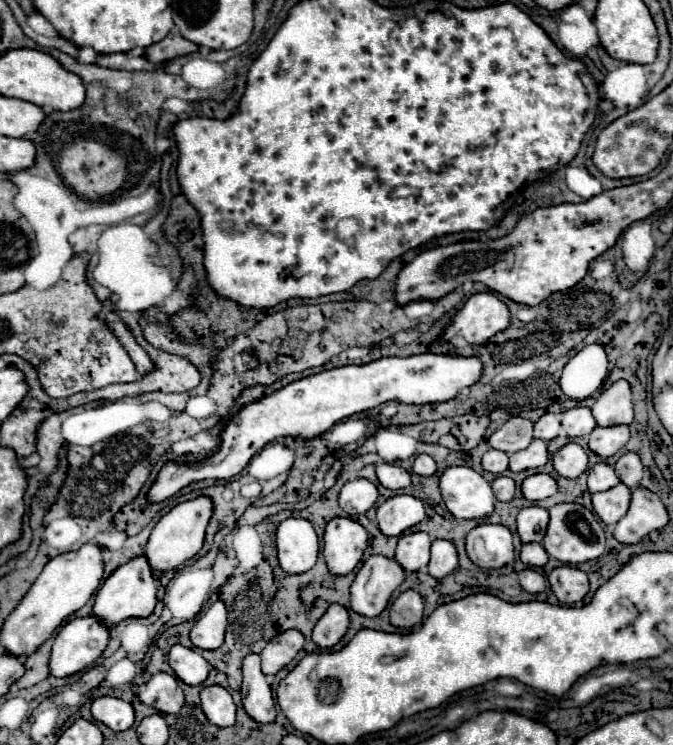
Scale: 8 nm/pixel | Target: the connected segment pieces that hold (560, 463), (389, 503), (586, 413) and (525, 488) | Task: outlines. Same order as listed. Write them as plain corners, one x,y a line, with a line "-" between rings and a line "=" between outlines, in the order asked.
569,442
553,454
553,466
563,478
579,478
587,470
587,454
579,444
=
409,494
393,496
377,508
377,524
385,536
401,536
411,526
419,524
423,518
423,502
=
571,408
571,410
563,412
561,426
567,436
581,438
581,436
589,436
591,430
597,426
597,422
589,408
=
533,474
533,476
527,476
523,480
521,492
531,502
543,500
543,498
549,498
557,492
557,482
549,474

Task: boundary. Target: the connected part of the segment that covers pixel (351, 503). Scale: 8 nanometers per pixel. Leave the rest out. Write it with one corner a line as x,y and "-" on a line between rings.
357,478
347,482
341,488
339,494
339,506
349,514
349,516
357,516
357,514
365,514
379,498
377,486
369,480

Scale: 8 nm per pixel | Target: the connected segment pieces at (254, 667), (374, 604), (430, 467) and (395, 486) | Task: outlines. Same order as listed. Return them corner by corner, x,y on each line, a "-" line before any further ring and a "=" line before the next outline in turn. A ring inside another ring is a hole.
249,654
243,660
243,708
259,724
269,724
275,720
275,702
271,686
267,684
265,674
261,672
261,656
=
367,558
351,584
351,610
369,618
379,616
405,576
405,570
393,558
=
419,454
419,456
415,458
415,462
413,462
413,472
419,474
419,476
425,476
425,478
433,476
433,474
437,472
435,460
433,460
431,456
427,456
427,454
=
385,462
377,466
377,478
379,478
379,484
389,490
401,490
411,484
411,476
403,468
395,464
385,464

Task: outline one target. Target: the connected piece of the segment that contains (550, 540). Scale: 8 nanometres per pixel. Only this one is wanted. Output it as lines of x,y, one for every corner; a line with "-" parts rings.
557,504
549,508
549,528
543,540
543,548
547,554
563,564
581,564
593,558
599,558
605,550
605,532
593,512
583,508
581,504

